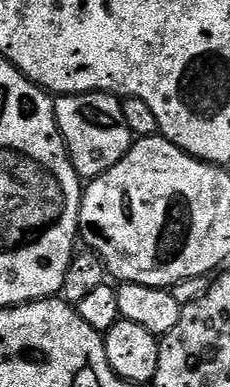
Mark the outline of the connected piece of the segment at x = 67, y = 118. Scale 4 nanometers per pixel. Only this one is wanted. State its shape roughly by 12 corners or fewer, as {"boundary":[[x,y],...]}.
{"boundary":[[109,91],[54,100],[78,177],[111,171],[135,138]]}

